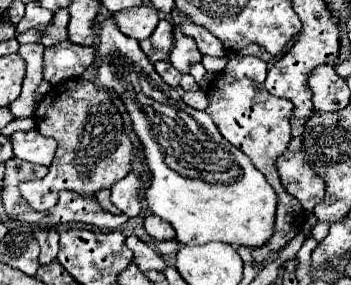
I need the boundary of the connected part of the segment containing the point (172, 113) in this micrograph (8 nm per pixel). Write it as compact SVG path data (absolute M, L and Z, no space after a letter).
M108 19L100 29L98 79L102 87L110 87L120 95L130 113L134 131L144 145L146 165L152 173L150 187L146 189L146 203L150 205L154 215L162 217L174 227L178 243L204 245L210 241L222 241L228 245L242 245L252 249L268 243L274 231L276 193L268 185L266 177L242 151L238 151L220 135L206 111L196 111L182 103L180 93L160 79L154 65L140 49L138 41L120 33L114 19Z

